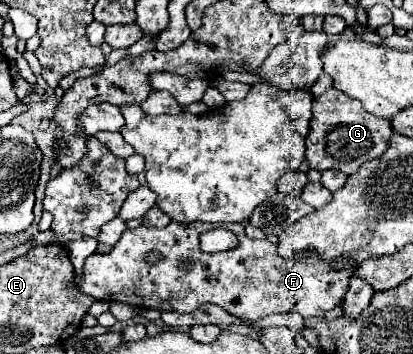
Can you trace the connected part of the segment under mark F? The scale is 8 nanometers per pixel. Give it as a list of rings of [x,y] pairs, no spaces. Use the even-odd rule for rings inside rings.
[[[171,221],[163,229],[145,227],[145,225],[141,225],[137,229],[125,229],[121,239],[115,243],[115,247],[109,253],[89,255],[85,261],[85,269],[83,269],[83,281],[79,281],[77,277],[73,281],[83,293],[87,293],[95,299],[101,299],[101,301],[121,301],[121,303],[141,307],[141,309],[179,311],[179,313],[191,313],[201,303],[215,303],[235,317],[247,317],[253,321],[257,321],[265,315],[287,313],[287,311],[297,311],[301,317],[323,317],[329,309],[337,307],[343,301],[343,297],[349,289],[349,279],[353,277],[353,269],[357,267],[357,263],[353,259],[345,257],[343,269],[335,269],[337,261],[323,259],[317,253],[307,253],[297,259],[283,259],[279,255],[275,243],[271,243],[267,239],[249,239],[245,235],[245,227],[241,223],[223,223],[221,227],[235,233],[235,237],[239,239],[239,245],[235,249],[211,253],[211,255],[203,253],[199,249],[199,235],[205,231],[211,231],[213,223],[195,221],[189,227],[183,227],[181,223]],[[149,251],[161,253],[163,259],[157,265],[149,265],[145,261],[145,255]]]

